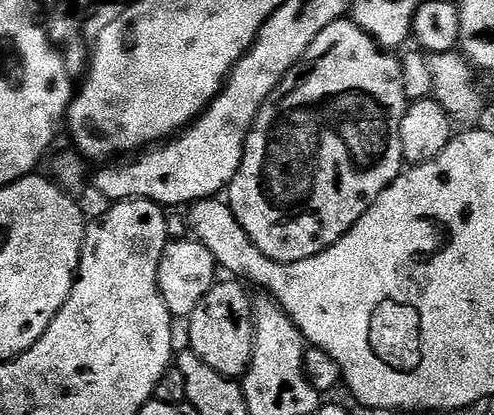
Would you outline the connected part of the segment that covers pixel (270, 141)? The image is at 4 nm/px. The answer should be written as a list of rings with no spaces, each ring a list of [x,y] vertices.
[[[342,20],[327,24],[315,40],[311,40],[310,51],[325,50],[313,63],[309,60],[302,60],[289,69],[283,76],[283,80],[269,94],[269,99],[262,104],[257,119],[253,121],[252,128],[245,141],[245,151],[243,160],[239,164],[239,172],[235,172],[233,181],[227,187],[227,201],[230,208],[235,212],[235,220],[247,232],[247,236],[267,256],[276,262],[298,262],[307,260],[335,244],[350,228],[358,222],[365,213],[369,211],[374,200],[385,191],[393,181],[401,175],[403,169],[403,159],[401,157],[401,145],[399,144],[399,124],[405,115],[407,99],[405,89],[401,84],[401,64],[396,57],[392,58],[392,53],[386,52],[382,47],[374,42],[373,37],[357,27],[357,23],[352,20]]]

